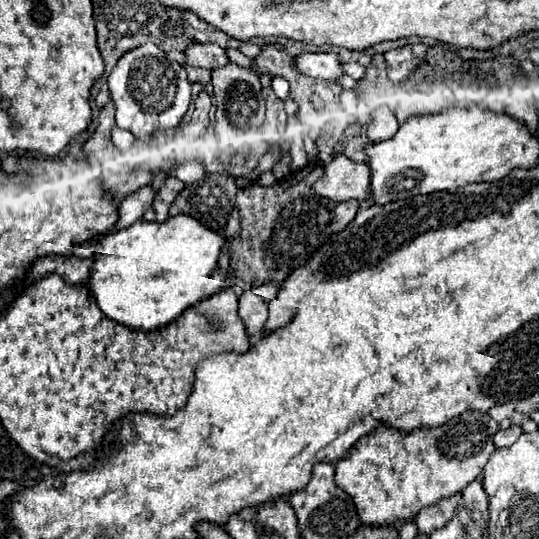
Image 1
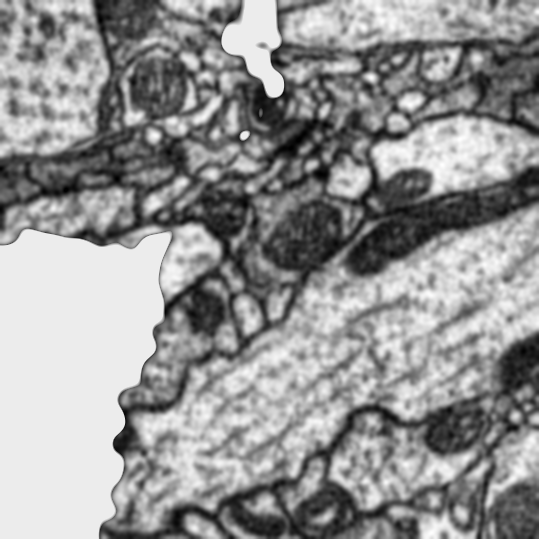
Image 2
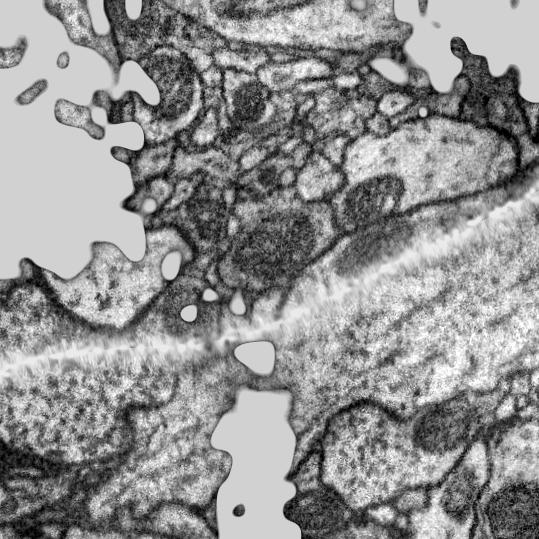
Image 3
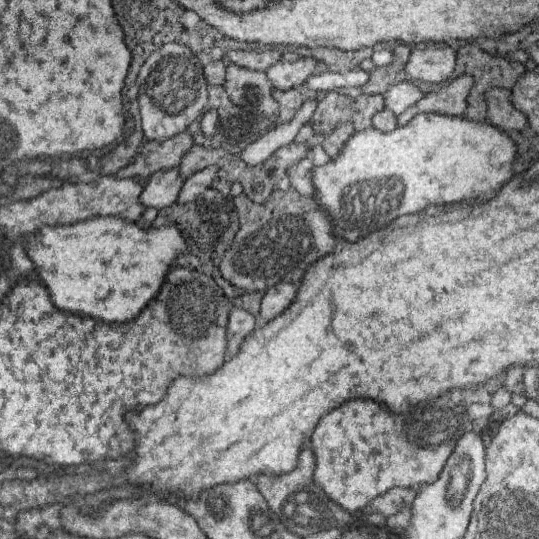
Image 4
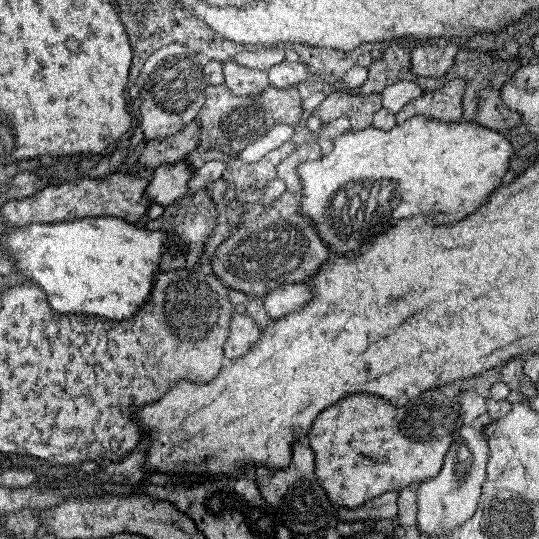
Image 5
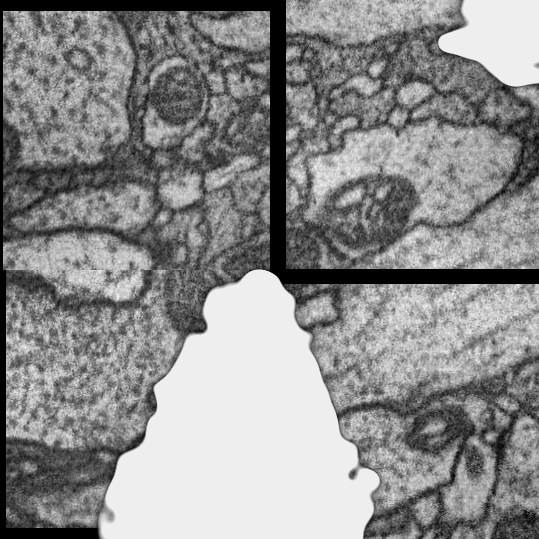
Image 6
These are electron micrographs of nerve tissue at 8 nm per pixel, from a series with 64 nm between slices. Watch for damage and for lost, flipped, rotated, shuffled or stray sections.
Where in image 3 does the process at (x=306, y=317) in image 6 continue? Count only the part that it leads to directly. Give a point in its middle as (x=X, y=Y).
(x=264, y=309)

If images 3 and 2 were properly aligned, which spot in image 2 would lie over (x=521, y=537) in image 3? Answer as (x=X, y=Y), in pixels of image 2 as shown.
(x=528, y=536)

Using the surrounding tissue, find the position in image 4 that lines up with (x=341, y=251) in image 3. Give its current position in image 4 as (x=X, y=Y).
(x=347, y=248)

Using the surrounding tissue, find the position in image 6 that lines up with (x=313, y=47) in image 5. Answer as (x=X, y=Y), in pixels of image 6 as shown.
(x=329, y=46)

